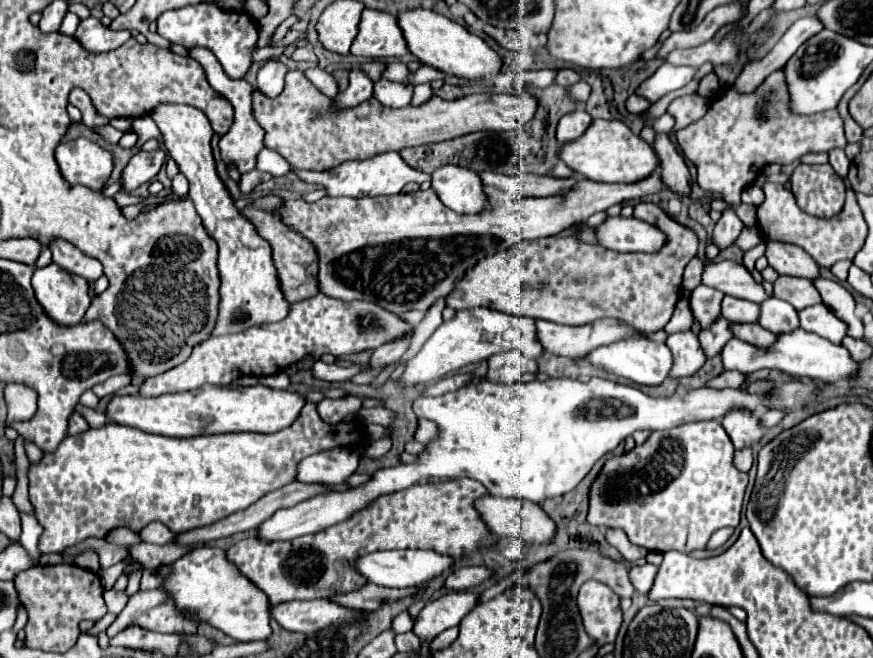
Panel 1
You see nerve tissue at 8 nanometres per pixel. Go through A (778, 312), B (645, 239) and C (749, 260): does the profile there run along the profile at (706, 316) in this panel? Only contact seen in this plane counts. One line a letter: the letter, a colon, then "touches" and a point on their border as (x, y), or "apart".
A: apart
B: apart
C: apart

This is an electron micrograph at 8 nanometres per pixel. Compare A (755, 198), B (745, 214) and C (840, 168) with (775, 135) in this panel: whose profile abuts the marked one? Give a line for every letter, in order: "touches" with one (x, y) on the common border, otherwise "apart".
A: touches (743, 190)
B: touches (738, 215)
C: touches (835, 148)

